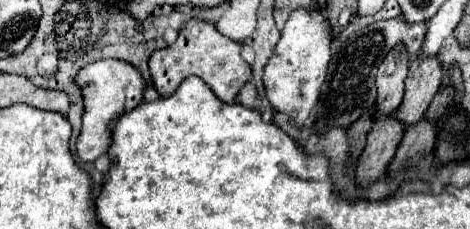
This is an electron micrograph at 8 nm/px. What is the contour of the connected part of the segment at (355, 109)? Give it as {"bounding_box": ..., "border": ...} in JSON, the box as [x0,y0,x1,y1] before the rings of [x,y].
{"bounding_box":[310,18,426,136],"border":[[[392,18],[392,20],[374,22],[366,28],[360,28],[352,36],[348,36],[348,40],[344,42],[344,48],[340,48],[330,60],[328,76],[320,88],[318,106],[310,116],[310,124],[314,126],[316,134],[322,136],[332,128],[348,128],[358,118],[362,118],[364,112],[374,106],[368,102],[372,102],[376,96],[376,86],[374,86],[376,68],[382,64],[382,60],[388,56],[388,52],[396,44],[404,44],[410,56],[418,54],[420,42],[424,42],[424,30],[426,30],[426,24],[408,26],[402,18]]]}

